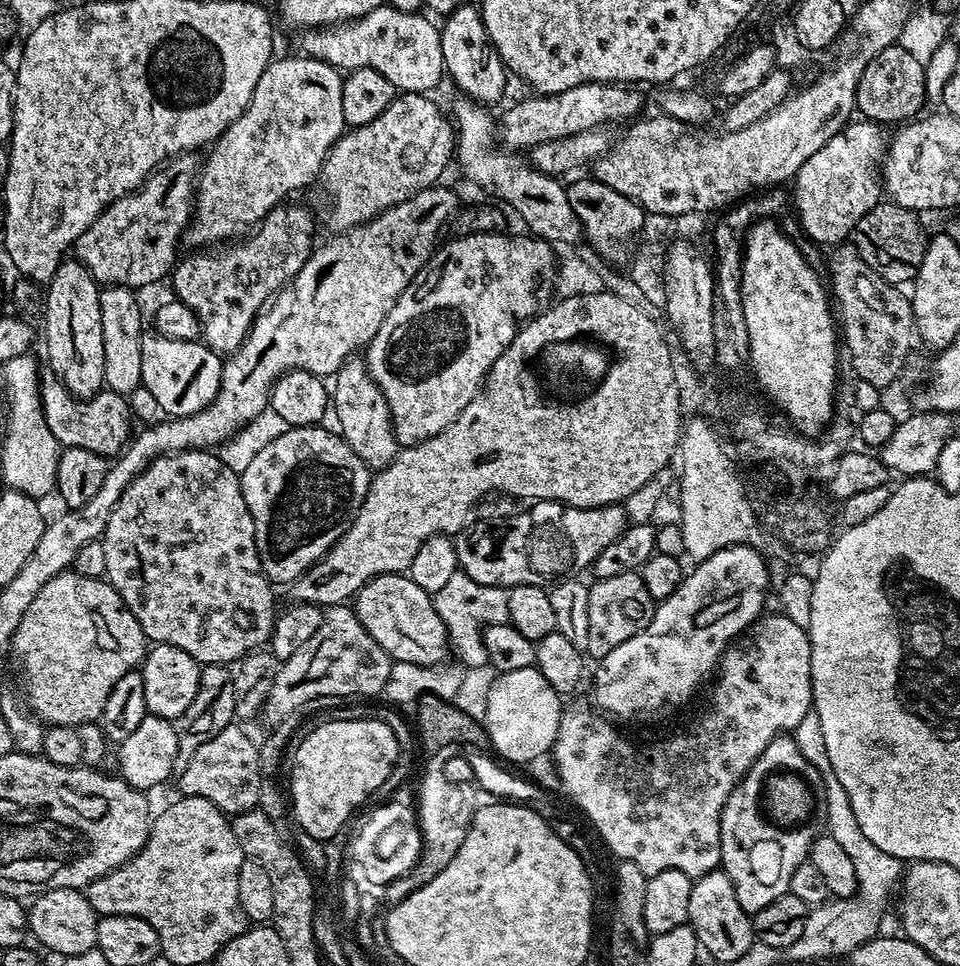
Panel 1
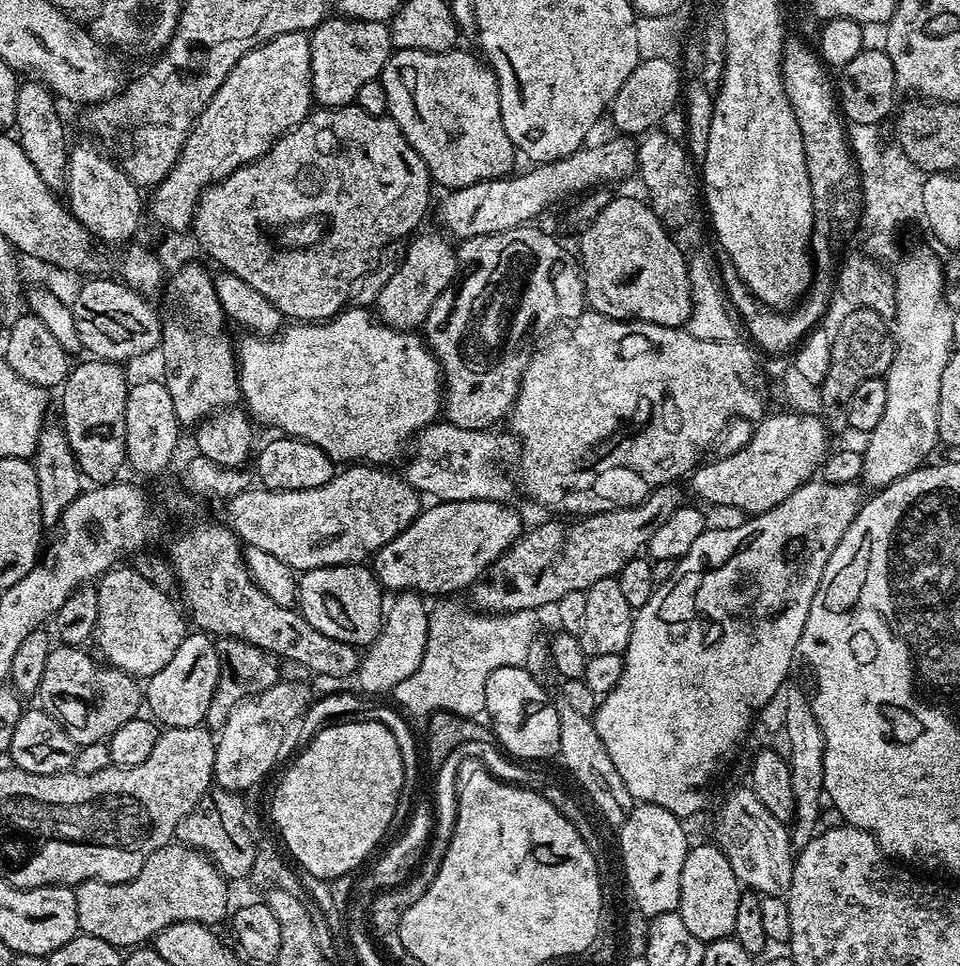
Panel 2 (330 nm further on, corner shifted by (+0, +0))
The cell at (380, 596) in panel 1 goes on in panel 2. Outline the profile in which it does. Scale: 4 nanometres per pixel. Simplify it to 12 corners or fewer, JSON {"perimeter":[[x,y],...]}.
{"perimeter":[[363,563],[299,577],[300,615],[357,646],[386,623],[386,592]]}

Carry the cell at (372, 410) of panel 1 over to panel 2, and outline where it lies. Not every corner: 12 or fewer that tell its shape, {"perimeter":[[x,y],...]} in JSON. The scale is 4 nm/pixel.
{"perimeter":[[447,235],[413,239],[378,295],[379,319],[419,329],[456,276]]}

